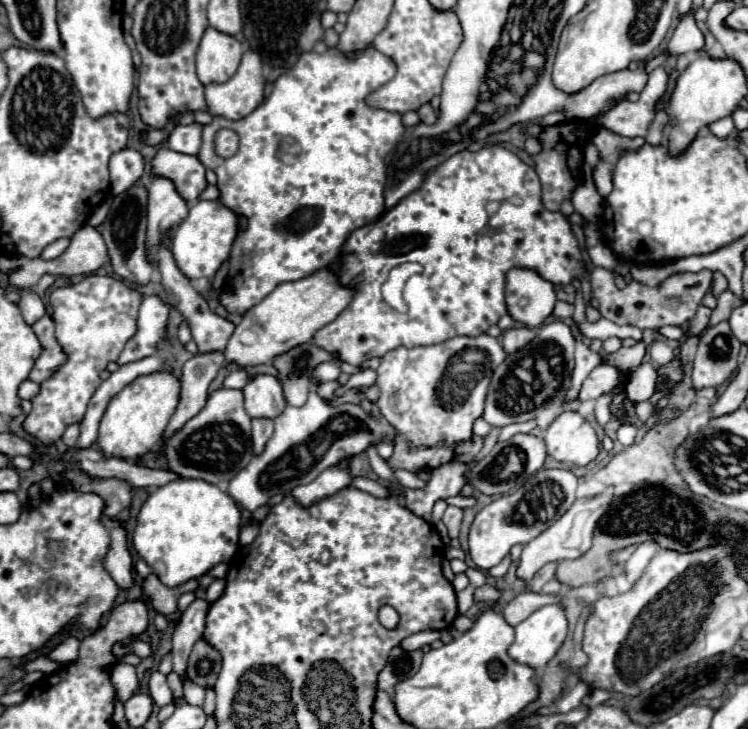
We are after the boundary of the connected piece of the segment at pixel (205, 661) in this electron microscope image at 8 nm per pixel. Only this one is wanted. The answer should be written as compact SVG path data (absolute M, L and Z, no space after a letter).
M199 639L189 655L185 677L201 687L213 687L221 671L221 653Z

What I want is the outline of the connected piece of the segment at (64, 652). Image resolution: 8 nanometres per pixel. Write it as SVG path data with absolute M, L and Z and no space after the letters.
M69 637L49 653L49 659L55 659L59 663L69 665L69 663L77 661L77 649L79 649L79 639L77 637Z

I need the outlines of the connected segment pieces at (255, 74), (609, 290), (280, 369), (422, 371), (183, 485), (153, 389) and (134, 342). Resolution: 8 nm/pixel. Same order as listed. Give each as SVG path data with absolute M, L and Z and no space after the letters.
M245 51L237 73L225 83L209 83L205 87L205 101L211 115L225 115L227 119L243 119L253 111L265 89L263 59L257 51Z
M595 267L591 271L591 287L593 297L599 301L601 317L617 323L617 325L635 325L639 329L659 329L663 325L681 325L689 321L697 307L701 305L703 295L707 293L713 279L713 271L699 271L699 273L681 273L671 275L659 287L649 289L641 283L631 281L625 289L617 289L613 281L613 273L603 267Z
M303 343L303 345L289 349L283 355L277 355L273 359L273 367L277 369L277 379L283 387L285 401L289 405L301 407L309 395L311 371L319 363L331 361L331 359L333 359L331 353L327 353L325 349L313 343Z
M481 333L477 337L453 337L437 345L427 347L413 347L413 349L393 349L381 357L381 365L377 367L377 381L371 387L355 387L345 391L343 395L335 397L333 401L325 401L329 405L339 403L361 403L361 397L379 405L381 415L391 423L395 429L395 443L393 455L387 459L391 469L405 469L417 473L421 469L433 471L453 459L451 445L459 441L467 441L473 435L473 423L483 415L485 395L491 383L493 369L505 359L505 351L497 337Z
M175 479L159 487L143 503L137 515L133 547L139 553L139 557L149 565L149 569L161 579L161 583L175 587L189 579L197 579L205 575L217 563L231 561L231 557L237 551L239 521L241 521L241 513L239 513L237 503L227 493L223 493L219 487L205 483L203 479Z
M157 371L137 377L111 399L99 425L99 451L117 459L135 459L155 449L171 415L175 413L175 407L179 403L179 391L179 379L169 371Z
M155 295L145 297L139 307L137 331L127 341L117 363L125 365L131 363L133 359L143 359L153 355L157 351L159 341L163 341L167 335L167 321L169 321L169 305Z

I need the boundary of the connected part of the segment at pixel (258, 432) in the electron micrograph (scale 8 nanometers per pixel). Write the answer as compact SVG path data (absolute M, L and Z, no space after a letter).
M251 419L253 425L253 451L255 455L263 451L265 443L273 435L273 419Z

